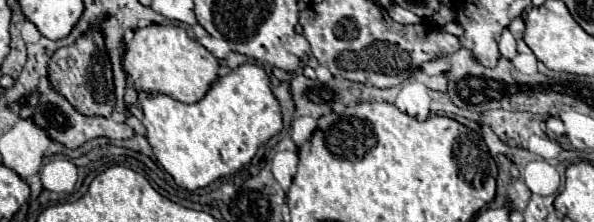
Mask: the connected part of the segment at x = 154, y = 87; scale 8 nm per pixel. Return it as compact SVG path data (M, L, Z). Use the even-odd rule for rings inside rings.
M173 23L135 29L123 57L123 69L137 91L151 95L163 93L181 103L197 103L207 93L209 85L217 79L217 67L217 57L213 57L205 47L191 39L185 29Z

